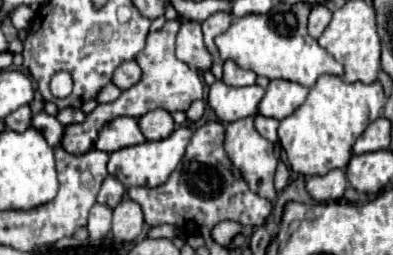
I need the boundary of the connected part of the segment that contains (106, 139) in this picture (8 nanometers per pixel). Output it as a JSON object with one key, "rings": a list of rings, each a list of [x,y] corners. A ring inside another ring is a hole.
{"rings":[[[114,118],[98,134],[94,148],[110,154],[110,152],[116,152],[118,148],[126,148],[126,146],[134,146],[134,144],[142,144],[142,142],[144,142],[144,136],[138,128],[136,118]]]}

